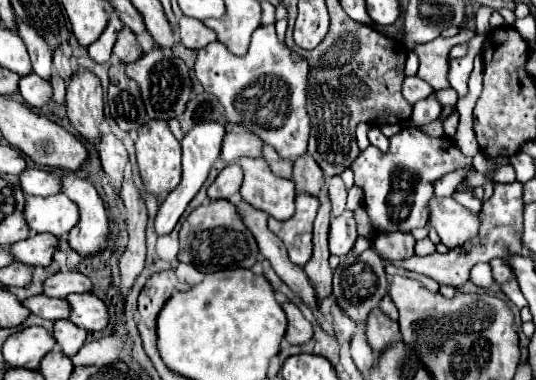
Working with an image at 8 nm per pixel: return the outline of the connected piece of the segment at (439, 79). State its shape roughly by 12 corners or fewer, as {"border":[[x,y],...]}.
{"border":[[476,28],[414,49],[418,77],[434,91],[448,89],[448,51],[467,43]]}

